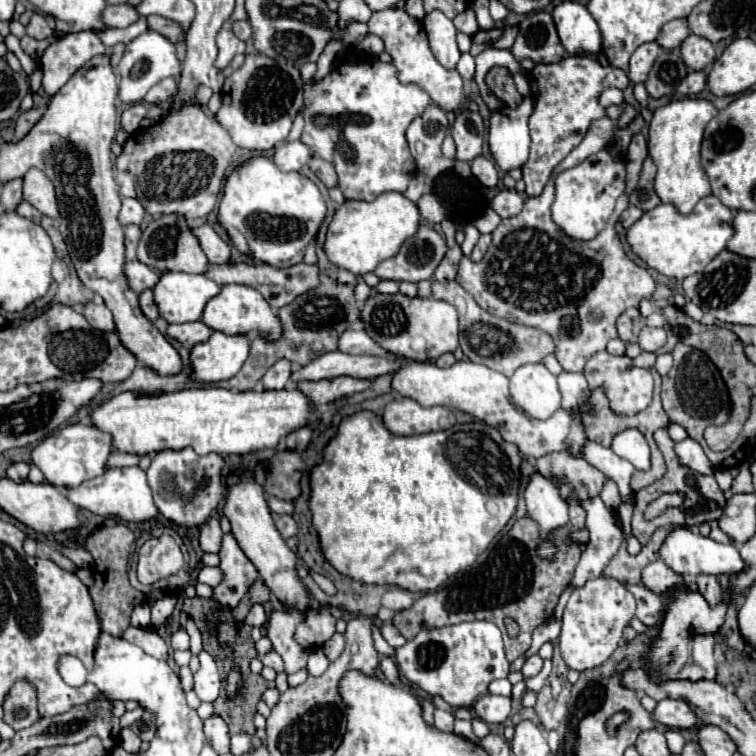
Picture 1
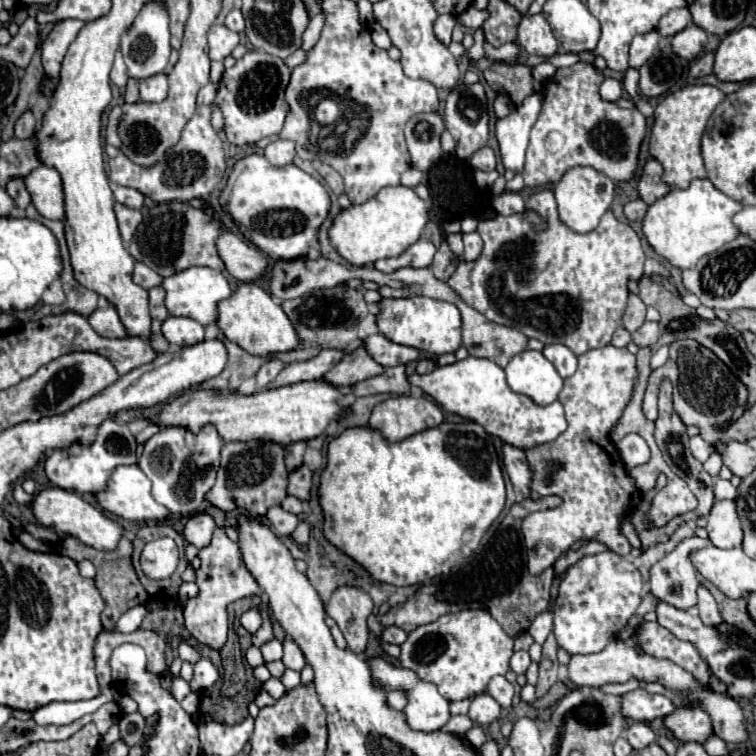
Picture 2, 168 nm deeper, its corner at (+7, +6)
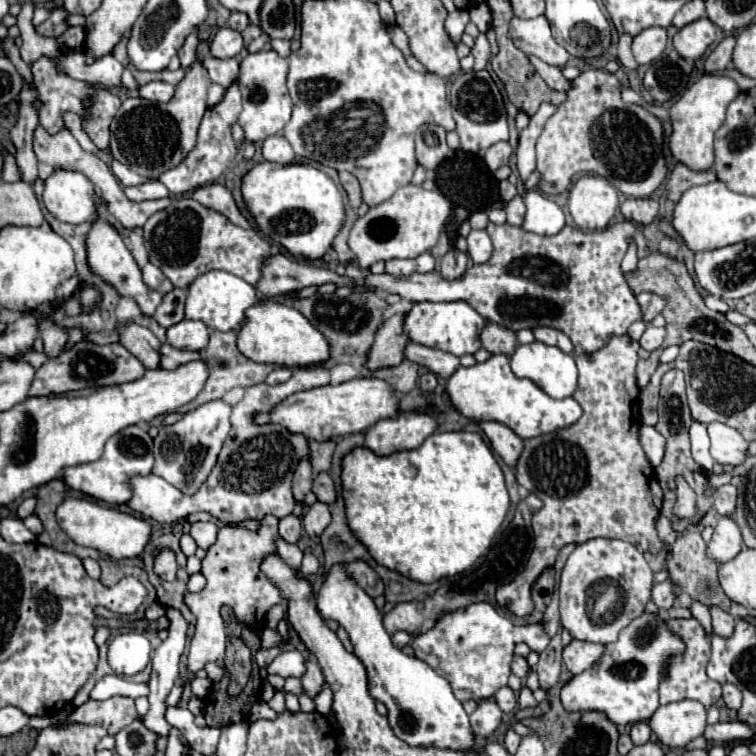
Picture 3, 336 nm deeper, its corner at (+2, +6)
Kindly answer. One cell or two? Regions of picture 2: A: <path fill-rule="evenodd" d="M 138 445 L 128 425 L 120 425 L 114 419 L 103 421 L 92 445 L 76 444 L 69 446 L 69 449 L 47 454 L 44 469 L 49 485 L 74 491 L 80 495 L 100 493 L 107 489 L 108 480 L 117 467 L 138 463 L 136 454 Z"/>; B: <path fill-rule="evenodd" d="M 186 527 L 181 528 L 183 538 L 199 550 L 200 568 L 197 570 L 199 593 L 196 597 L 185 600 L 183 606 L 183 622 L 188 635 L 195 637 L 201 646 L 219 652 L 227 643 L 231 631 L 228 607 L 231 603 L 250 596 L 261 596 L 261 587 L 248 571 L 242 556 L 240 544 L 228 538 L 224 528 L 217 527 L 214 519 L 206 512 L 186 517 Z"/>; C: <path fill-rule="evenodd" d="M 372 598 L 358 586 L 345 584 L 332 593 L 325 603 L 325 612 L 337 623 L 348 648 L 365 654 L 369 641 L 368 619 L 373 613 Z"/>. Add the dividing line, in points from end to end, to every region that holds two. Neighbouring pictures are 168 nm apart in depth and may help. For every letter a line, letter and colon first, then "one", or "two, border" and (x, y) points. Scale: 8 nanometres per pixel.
A: one
B: two, border (217, 527), (212, 532), (208, 544), (199, 550)
C: one

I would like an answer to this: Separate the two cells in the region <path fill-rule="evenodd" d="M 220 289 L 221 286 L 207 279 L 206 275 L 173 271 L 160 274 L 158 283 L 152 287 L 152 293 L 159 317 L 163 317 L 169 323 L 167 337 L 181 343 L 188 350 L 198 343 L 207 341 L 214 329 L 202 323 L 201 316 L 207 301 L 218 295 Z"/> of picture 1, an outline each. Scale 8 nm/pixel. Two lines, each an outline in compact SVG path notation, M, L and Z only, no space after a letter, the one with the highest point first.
M169 271L160 274L152 293L159 317L173 324L201 320L207 301L220 289L206 275Z
M192 321L187 323L173 323L167 327L167 337L171 340L176 340L185 346L186 349L192 349L198 343L207 341L214 329L207 327L205 323Z

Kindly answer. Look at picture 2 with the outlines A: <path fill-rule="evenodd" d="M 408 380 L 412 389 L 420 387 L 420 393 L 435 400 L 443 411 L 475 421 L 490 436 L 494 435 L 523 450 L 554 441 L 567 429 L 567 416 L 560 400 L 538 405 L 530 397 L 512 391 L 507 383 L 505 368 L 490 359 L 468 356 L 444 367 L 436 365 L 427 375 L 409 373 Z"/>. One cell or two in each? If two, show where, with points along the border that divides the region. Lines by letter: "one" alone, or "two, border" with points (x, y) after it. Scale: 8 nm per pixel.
A: one

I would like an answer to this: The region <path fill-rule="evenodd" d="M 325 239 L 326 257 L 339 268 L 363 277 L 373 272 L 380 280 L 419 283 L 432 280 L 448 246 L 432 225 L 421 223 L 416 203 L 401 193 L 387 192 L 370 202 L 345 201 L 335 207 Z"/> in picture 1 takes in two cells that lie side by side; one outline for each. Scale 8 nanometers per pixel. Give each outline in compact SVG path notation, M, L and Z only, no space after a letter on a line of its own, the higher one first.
M387 192L370 202L345 201L335 207L325 239L326 257L339 268L363 277L377 264L395 256L402 243L417 233L421 217L416 203L401 193Z
M420 223L417 233L406 239L395 256L377 264L373 273L380 280L419 283L432 280L448 246L432 225Z

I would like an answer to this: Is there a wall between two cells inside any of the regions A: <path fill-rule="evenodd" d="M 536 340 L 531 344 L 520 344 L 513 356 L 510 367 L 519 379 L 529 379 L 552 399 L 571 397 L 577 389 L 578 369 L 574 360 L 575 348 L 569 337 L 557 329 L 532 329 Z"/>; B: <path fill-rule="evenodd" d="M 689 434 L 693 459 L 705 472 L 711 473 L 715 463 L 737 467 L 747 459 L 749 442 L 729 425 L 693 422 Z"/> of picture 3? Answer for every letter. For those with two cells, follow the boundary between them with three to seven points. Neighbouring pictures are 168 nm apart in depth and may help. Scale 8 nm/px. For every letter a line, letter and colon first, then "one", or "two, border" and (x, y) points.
A: two, border (536, 340), (544, 344), (557, 346), (563, 352), (573, 355)
B: two, border (706, 424), (705, 430), (709, 438), (709, 451), (716, 462)

